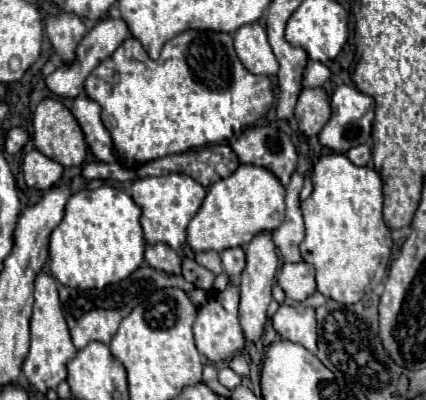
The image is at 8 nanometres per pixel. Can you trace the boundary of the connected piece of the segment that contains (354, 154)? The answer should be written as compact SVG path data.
M358 145L358 147L352 147L352 149L346 153L346 157L348 157L354 165L364 167L364 165L370 163L370 159L372 159L372 151L370 151L368 145Z

